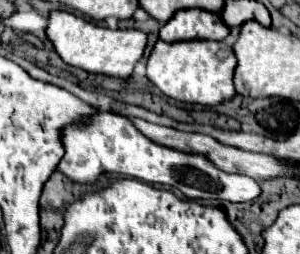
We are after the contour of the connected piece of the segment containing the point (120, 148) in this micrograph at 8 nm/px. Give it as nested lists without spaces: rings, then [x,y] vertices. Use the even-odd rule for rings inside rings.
[[[99,113],[95,115],[87,125],[81,127],[65,127],[61,133],[63,139],[63,147],[65,147],[65,155],[59,161],[57,169],[67,177],[73,179],[73,183],[81,183],[81,185],[91,185],[95,181],[99,181],[103,171],[117,171],[119,175],[125,177],[133,177],[139,181],[145,181],[149,185],[169,185],[169,187],[177,187],[187,199],[197,199],[197,201],[205,201],[205,199],[223,199],[223,201],[233,201],[233,203],[245,203],[255,199],[261,189],[257,185],[255,179],[247,177],[247,175],[237,175],[237,173],[225,173],[217,167],[213,167],[213,163],[209,163],[209,159],[205,159],[205,155],[189,155],[185,151],[173,151],[169,147],[159,147],[159,143],[153,143],[149,137],[141,135],[141,131],[137,131],[137,127],[133,127],[129,117],[123,115],[115,115],[115,113]]]

